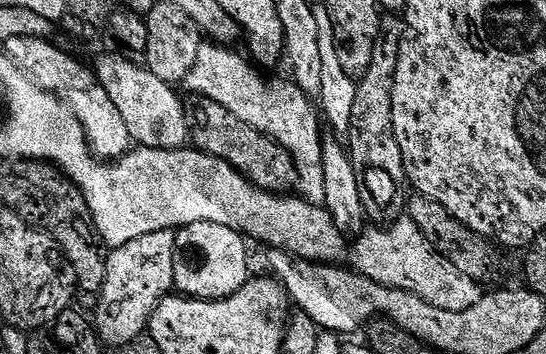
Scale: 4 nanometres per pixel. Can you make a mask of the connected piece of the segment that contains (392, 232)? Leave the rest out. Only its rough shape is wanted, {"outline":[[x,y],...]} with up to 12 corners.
{"outline":[[416,223],[368,229],[350,253],[363,277],[444,311],[480,303]]}

